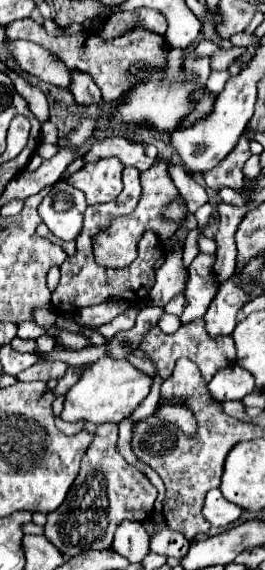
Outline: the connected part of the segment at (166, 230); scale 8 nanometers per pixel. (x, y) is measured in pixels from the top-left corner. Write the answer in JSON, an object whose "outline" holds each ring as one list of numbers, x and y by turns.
{"outline":[[157,155,155,163,149,169,141,171,141,189,143,191,141,191,137,207,129,215,115,217,111,221,111,225,93,239,95,261,99,261,105,267,127,267,137,255,137,241,141,239,141,233,153,231,153,233,157,233,157,237,161,241,165,241,179,229,179,223,169,221,167,217,163,217,167,205,171,205,171,201,179,199,179,191,177,191,173,179,171,179,167,167,169,167,169,161,163,159,163,155]]}

